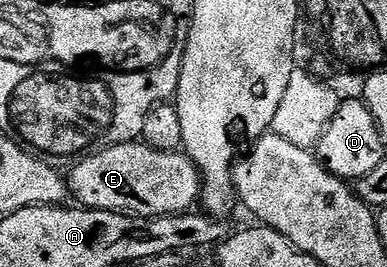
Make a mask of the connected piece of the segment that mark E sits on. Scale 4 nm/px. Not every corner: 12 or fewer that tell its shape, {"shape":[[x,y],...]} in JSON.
{"shape":[[143,141],[81,158],[77,204],[147,219],[202,195],[187,155]]}

